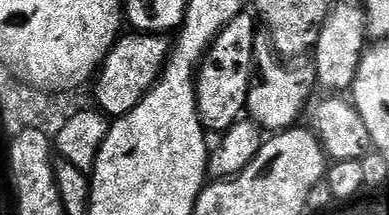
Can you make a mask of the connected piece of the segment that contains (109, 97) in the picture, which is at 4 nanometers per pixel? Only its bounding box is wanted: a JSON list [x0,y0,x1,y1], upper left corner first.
[93,34,169,118]

